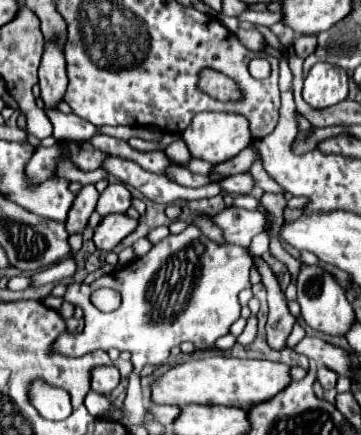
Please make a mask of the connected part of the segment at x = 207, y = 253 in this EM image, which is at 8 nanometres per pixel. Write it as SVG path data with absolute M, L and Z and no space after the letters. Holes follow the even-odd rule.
M188 225L188 229L180 235L168 235L164 241L156 243L144 257L136 257L128 265L102 275L92 285L68 285L64 299L84 311L84 329L81 333L61 334L50 351L64 357L82 357L98 349L108 351L116 347L118 351L130 351L134 355L134 367L136 371L140 371L144 365L162 365L168 359L170 349L178 347L184 341L194 343L196 349L212 349L216 339L228 335L230 325L240 317L238 293L250 287L248 271L252 257L246 249L234 245L218 245L200 235L200 265L192 267L192 241L196 241L196 225ZM100 287L110 287L122 293L120 309L102 313L90 303L92 291Z

